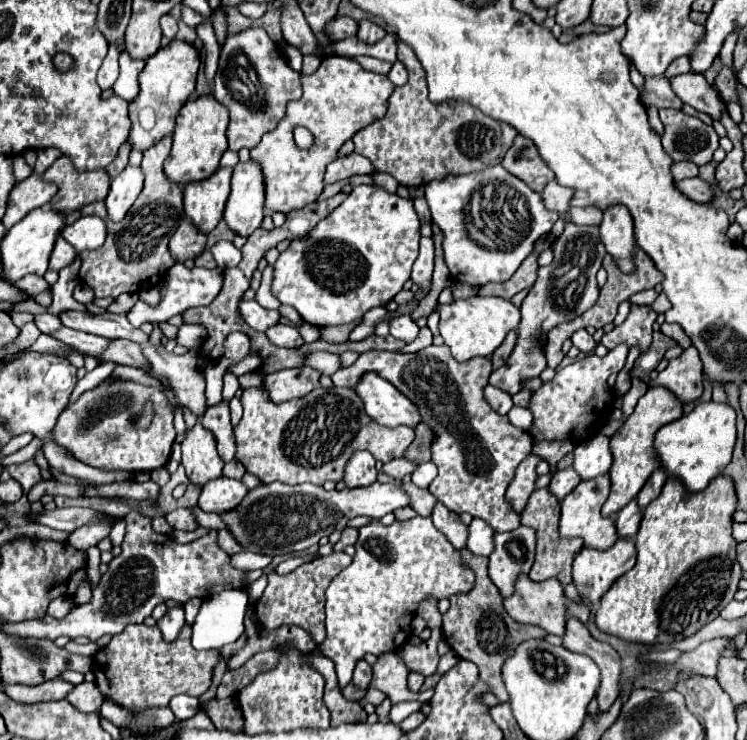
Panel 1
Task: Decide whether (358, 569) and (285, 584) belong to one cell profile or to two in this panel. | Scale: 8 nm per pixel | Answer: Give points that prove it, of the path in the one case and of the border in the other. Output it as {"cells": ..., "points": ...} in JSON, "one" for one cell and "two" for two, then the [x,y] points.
{"cells":"two","points":[[315,645],[323,643],[327,635],[325,626],[326,589],[329,587],[332,579],[352,562],[352,557]]}

